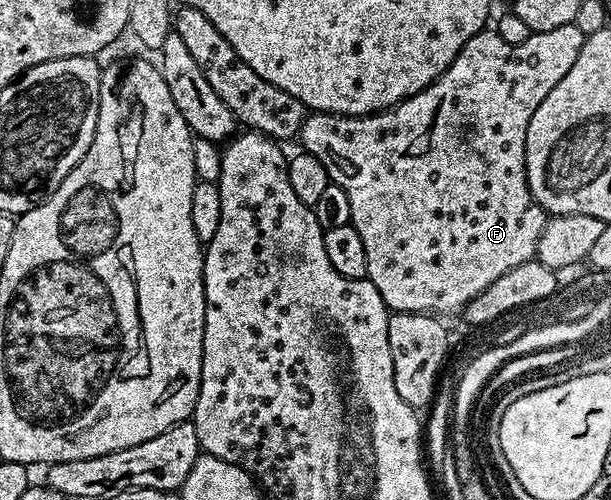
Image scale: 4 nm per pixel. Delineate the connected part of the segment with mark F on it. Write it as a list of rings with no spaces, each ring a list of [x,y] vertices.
[[[574,23],[556,26],[556,30],[531,32],[524,42],[513,44],[504,42],[497,31],[483,30],[477,32],[456,54],[456,58],[448,66],[448,70],[437,76],[424,90],[414,96],[402,100],[385,112],[374,112],[371,116],[337,116],[331,112],[314,112],[307,115],[300,133],[301,147],[312,154],[324,166],[332,184],[340,186],[344,194],[348,194],[348,206],[352,206],[350,223],[360,234],[360,242],[364,242],[364,250],[368,258],[366,279],[371,280],[380,290],[380,298],[384,298],[387,309],[396,312],[421,312],[423,314],[443,314],[442,312],[461,313],[470,301],[474,300],[500,274],[506,274],[516,266],[535,259],[538,254],[540,234],[548,219],[542,207],[534,203],[534,196],[526,181],[526,135],[528,122],[532,122],[532,114],[536,114],[536,106],[552,94],[556,82],[572,70],[576,58],[580,58],[580,50],[584,46],[586,36]]]

